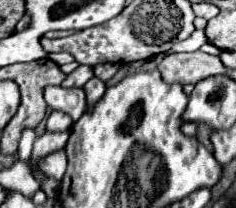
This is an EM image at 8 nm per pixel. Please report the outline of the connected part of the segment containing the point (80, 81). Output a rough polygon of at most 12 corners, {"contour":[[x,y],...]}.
{"contour":[[79,66],[63,80],[63,86],[85,86],[93,70]]}

